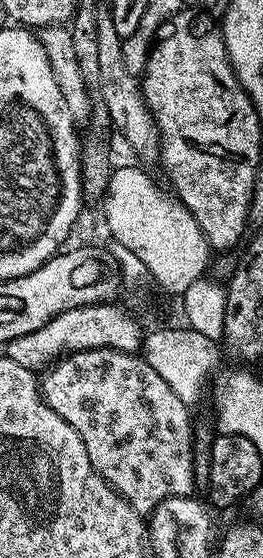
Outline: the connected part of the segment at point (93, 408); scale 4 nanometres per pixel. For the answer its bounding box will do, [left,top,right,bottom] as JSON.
[39,349,196,516]

